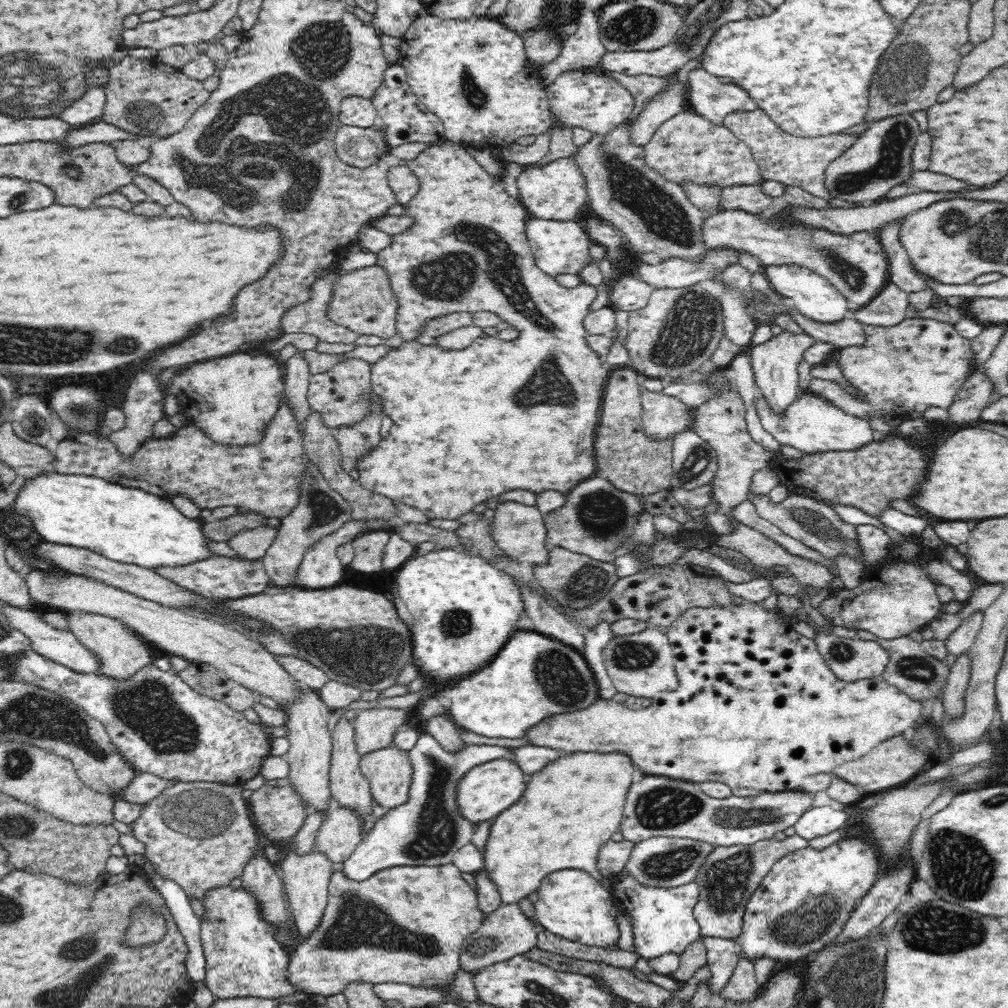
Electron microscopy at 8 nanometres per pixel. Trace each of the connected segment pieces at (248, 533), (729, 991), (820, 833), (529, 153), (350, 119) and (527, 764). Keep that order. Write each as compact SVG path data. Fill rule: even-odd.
M260 525L256 528L240 530L228 540L228 545L244 559L262 560L268 546L276 536L277 530L270 526Z
M740 956L733 975L719 994L723 999L744 1002L744 1000L752 1000L758 990L759 984L755 977L753 961L745 956Z
M828 806L812 807L799 818L795 825L796 835L809 842L842 829L850 821L846 811L834 810Z
M555 126L540 132L536 140L530 146L524 146L517 142L506 145L501 148L501 159L504 162L513 162L523 166L534 164L538 160L542 160L545 154L548 154L550 135L555 129Z
M346 96L341 102L339 120L342 125L370 128L378 123L376 107L370 98Z
M523 745L510 749L512 756L514 756L513 762L524 772L527 778L560 757L559 751L548 747Z

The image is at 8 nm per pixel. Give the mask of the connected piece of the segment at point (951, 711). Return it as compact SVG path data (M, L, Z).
M962 652L949 667L947 683L943 688L943 704L947 716L962 716L964 710L964 692L968 688L971 674L971 658L968 652Z

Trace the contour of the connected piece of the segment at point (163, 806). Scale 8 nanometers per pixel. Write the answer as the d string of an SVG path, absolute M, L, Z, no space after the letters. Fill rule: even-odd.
M174 778L168 781L168 789L163 795L143 806L140 816L129 825L132 836L144 844L146 861L156 870L156 875L178 883L189 897L198 899L203 905L208 891L218 887L230 886L241 874L247 864L260 853L258 834L239 785L220 784L218 782L179 782Z

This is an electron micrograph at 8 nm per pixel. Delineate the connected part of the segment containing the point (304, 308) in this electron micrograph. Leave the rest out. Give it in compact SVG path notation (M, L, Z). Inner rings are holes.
M336 272L331 273L309 286L310 299L295 304L282 316L282 332L310 334L318 338L319 342L354 346L359 335L348 328L333 324L327 316L332 284L336 276Z

